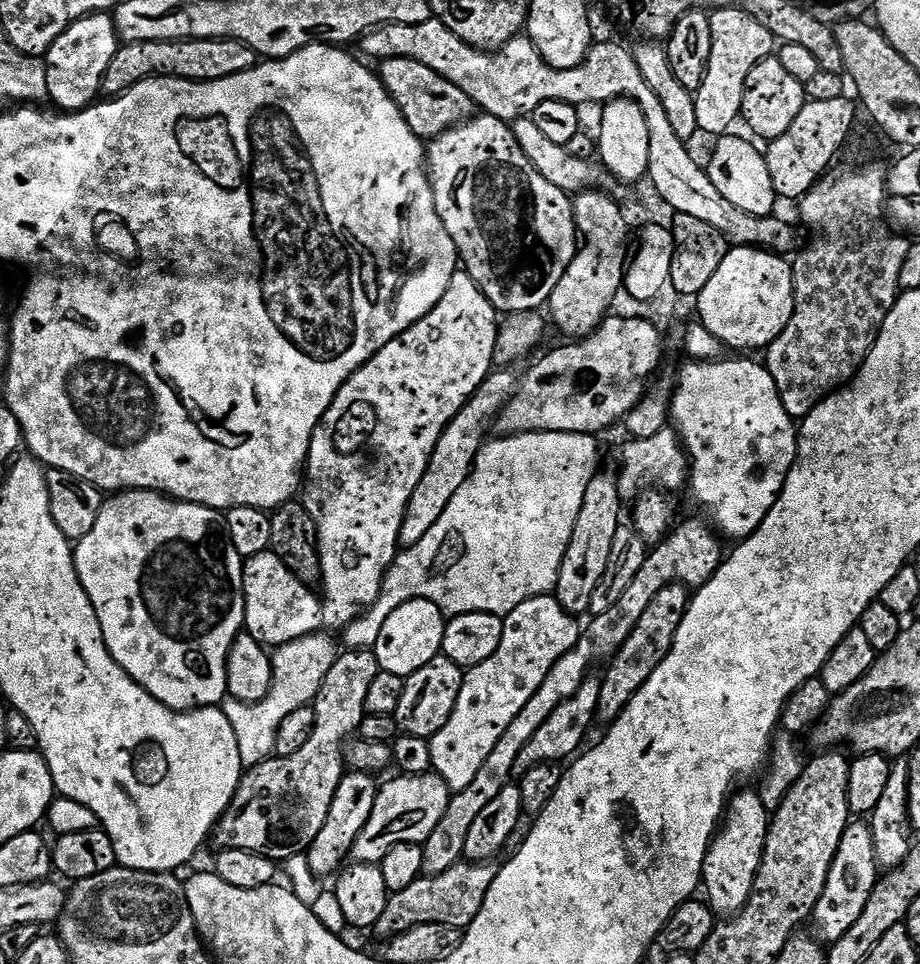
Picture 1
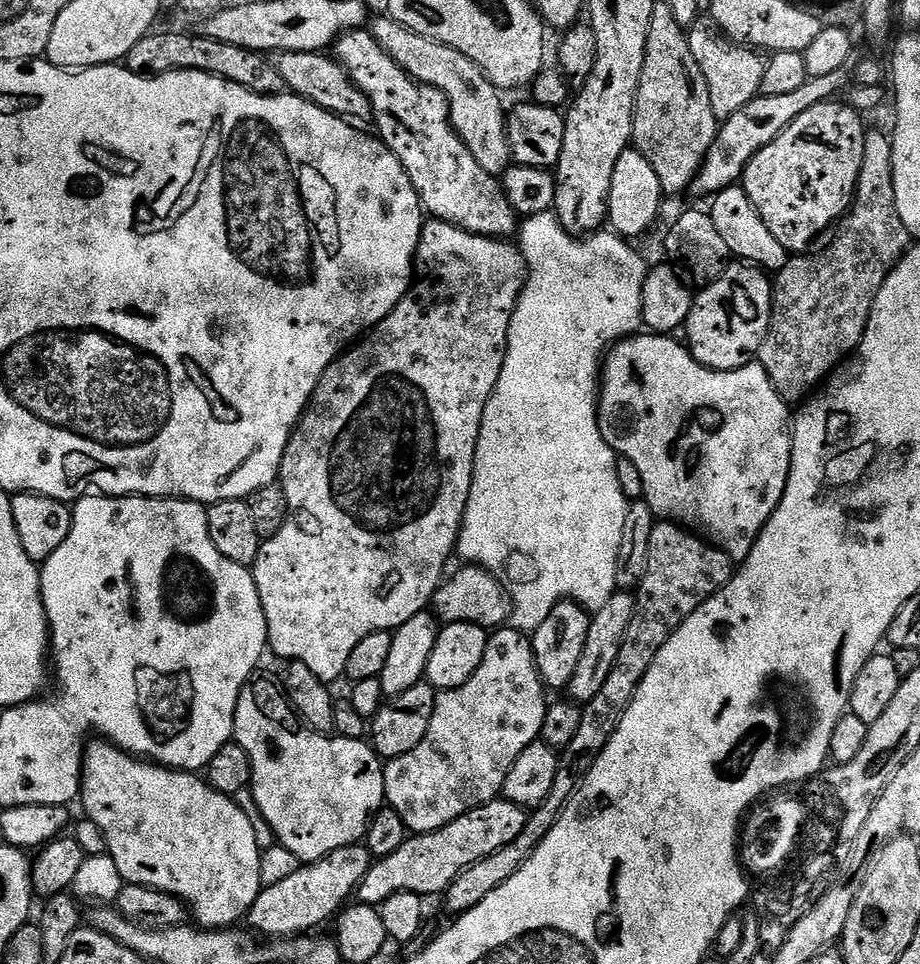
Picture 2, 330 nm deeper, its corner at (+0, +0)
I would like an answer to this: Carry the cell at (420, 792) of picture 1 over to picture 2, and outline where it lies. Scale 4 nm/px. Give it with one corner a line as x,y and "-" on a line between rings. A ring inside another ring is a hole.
360,846
334,850
321,860
305,863
277,885
261,891
247,914
246,924
271,938
292,938
307,933
304,932
307,928
316,928
323,920
331,921
349,903
348,895
359,889
369,867
369,853

